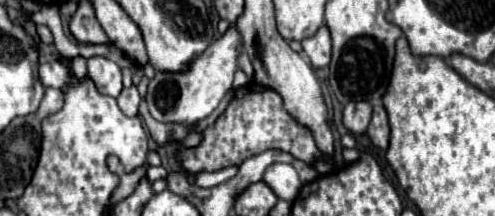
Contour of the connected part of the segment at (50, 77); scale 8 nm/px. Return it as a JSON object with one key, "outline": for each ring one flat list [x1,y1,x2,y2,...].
{"outline":[[53,61,53,63,43,63,39,65,39,81,43,87,55,87,55,89,65,89,69,79,69,65]]}

